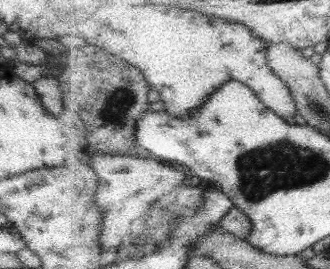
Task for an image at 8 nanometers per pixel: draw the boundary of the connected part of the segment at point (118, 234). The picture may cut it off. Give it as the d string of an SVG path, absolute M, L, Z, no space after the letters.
M89 152L87 164L95 168L101 180L97 190L97 202L105 216L101 234L101 244L105 250L119 250L123 238L131 232L131 224L137 218L149 214L156 200L165 194L175 192L174 188L183 184L189 175L183 168L150 159L147 154L133 157L119 153Z

